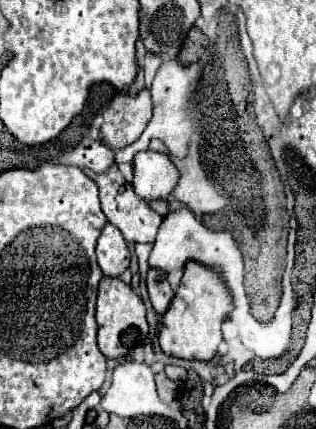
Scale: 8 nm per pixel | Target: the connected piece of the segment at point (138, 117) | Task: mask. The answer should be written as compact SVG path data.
M142 88L136 96L130 96L128 92L118 92L112 98L112 102L106 106L106 110L102 112L102 118L104 118L104 122L100 126L100 142L104 146L108 146L112 150L120 150L124 146L136 142L152 118L150 92L146 88Z

